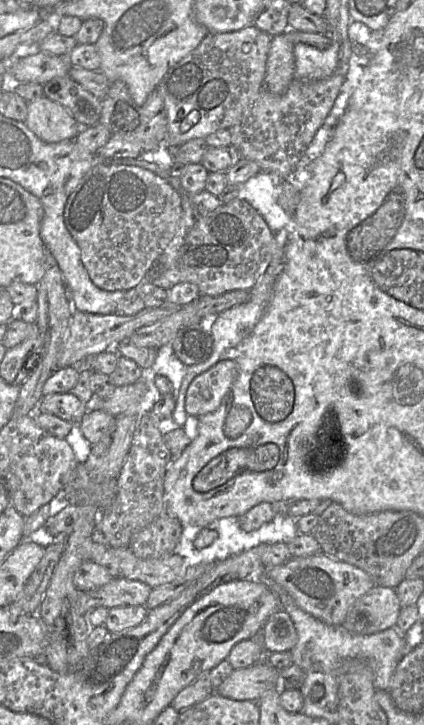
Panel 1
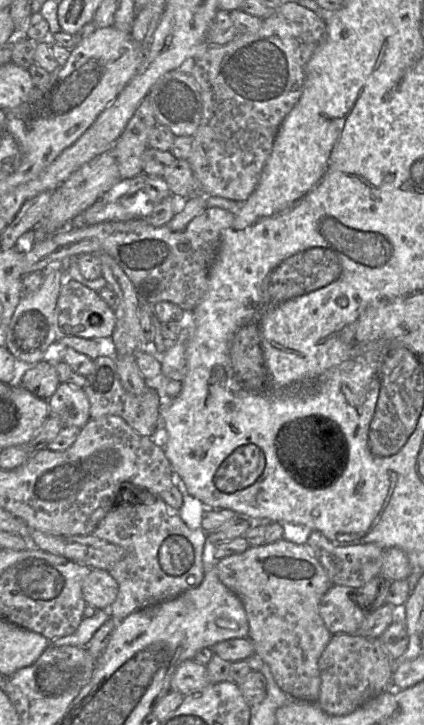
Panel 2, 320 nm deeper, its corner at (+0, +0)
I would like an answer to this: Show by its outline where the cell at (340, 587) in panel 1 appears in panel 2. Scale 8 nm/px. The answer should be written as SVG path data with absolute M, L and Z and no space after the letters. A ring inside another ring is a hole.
M281 539L222 558L215 569L219 580L242 601L249 624L248 638L255 653L270 667L277 685L292 699L316 702L321 685L318 661L332 636L319 613L320 601L332 586L320 562L305 544Z

